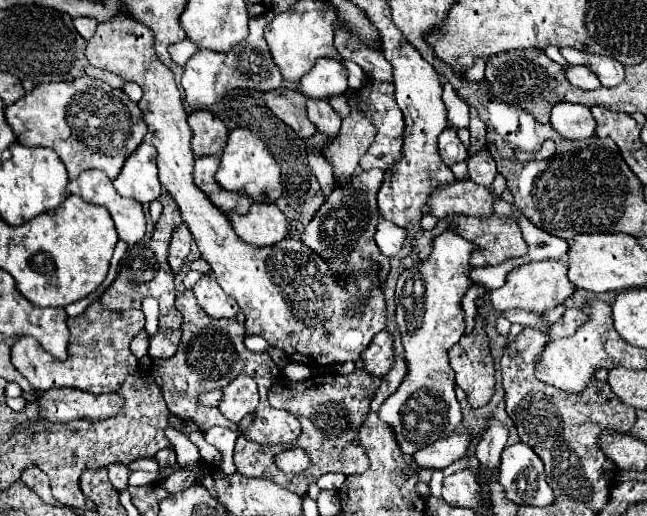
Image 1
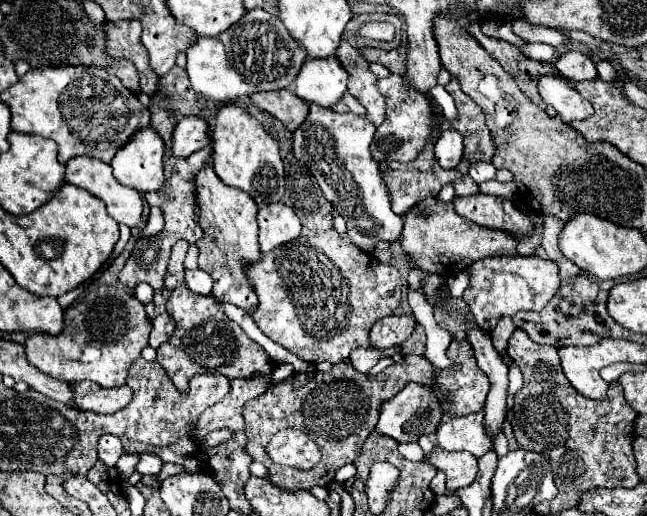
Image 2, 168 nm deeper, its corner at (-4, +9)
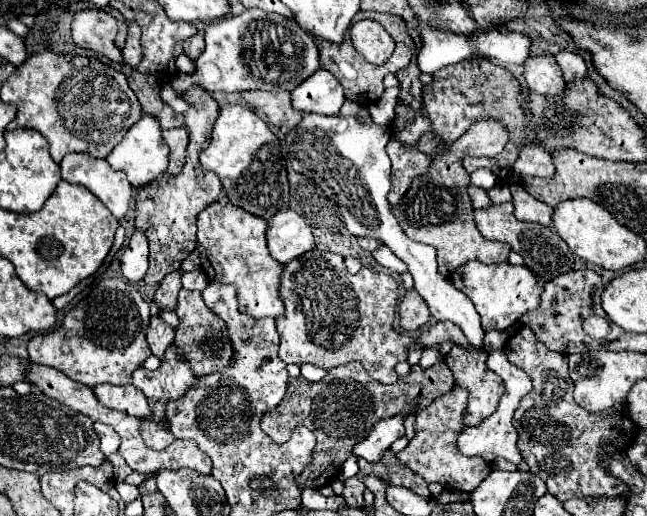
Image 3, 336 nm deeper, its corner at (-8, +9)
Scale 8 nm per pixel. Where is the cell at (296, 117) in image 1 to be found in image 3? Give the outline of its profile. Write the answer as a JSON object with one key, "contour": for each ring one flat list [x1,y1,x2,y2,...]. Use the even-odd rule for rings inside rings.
{"contour":[[248,91,242,97,252,105,252,109,266,115,266,119,276,127,294,129,302,121,302,113,296,111,290,103,290,93,272,93,272,91]]}

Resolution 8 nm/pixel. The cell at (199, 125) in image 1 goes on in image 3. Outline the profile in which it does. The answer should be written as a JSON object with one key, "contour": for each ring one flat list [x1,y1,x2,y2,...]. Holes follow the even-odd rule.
{"contour":[[180,127,180,129,168,129,162,131,162,137,166,141,166,145,170,147,170,165,168,165,168,173,176,175,180,173,180,169,184,167,184,159,186,159,186,147,190,141,188,129]]}

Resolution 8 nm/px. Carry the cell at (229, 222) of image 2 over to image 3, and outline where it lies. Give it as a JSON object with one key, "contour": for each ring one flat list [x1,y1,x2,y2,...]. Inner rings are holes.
{"contour":[[214,201,198,213,198,251,202,269,216,285,234,285,240,311,260,317,278,317,284,305,278,297,282,265,270,257,266,247,266,221,232,205,230,201]]}

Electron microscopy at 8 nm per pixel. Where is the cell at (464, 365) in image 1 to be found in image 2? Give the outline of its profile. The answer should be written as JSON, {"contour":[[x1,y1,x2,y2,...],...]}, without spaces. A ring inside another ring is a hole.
{"contour":[[452,341,450,349,448,349,448,357,452,359,452,363,458,363,460,369,458,371,442,369,440,375,438,375,438,387,442,391,440,393,440,407,444,409,444,415,456,419,456,417,462,417,462,415,470,415,470,413,482,411,486,395,490,391,490,381,488,381,486,373,482,373,476,367,476,359,474,359,472,347,468,343,464,343,464,341,462,343]]}

